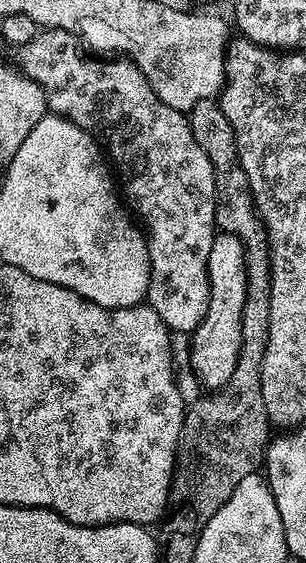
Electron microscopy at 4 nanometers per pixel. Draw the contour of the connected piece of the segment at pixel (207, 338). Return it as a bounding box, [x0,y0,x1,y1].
[189,232,246,391]

